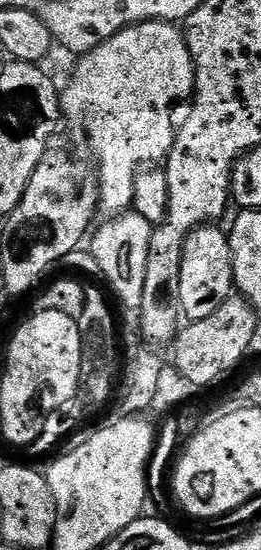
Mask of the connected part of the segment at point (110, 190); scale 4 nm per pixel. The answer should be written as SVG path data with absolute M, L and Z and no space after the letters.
M136 22L118 30L109 40L78 59L75 71L62 87L59 95L61 114L71 118L75 126L83 129L91 154L99 158L99 209L103 216L128 213L135 200L135 177L152 164L162 163L175 143L177 118L171 115L174 106L190 103L195 93L195 66L191 63L191 50L183 39L182 29L173 22Z

